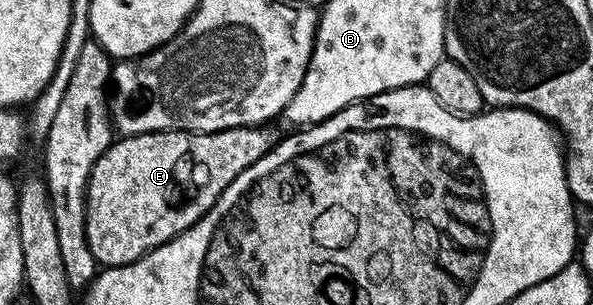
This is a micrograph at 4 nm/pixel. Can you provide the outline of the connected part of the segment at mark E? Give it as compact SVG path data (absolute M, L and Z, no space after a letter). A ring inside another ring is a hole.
M253 126L251 128L227 128L221 132L143 132L137 136L121 135L119 138L113 139L109 148L104 151L102 158L98 158L98 162L94 162L94 170L88 179L88 195L84 197L86 202L86 238L90 242L90 250L94 254L97 265L104 268L121 268L130 262L134 262L138 258L142 258L147 252L159 250L163 244L173 240L175 236L180 236L190 226L198 223L207 212L212 209L214 202L226 190L226 186L230 186L230 182L234 182L234 178L238 178L238 174L242 174L242 170L246 170L254 162L258 162L258 158L262 158L267 154L274 143L271 127Z

